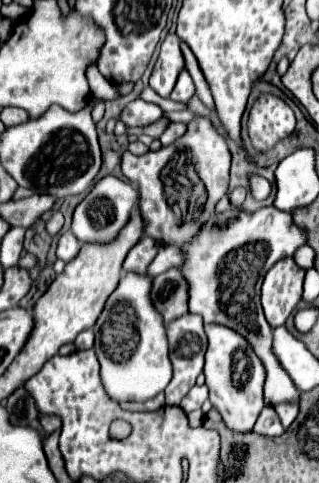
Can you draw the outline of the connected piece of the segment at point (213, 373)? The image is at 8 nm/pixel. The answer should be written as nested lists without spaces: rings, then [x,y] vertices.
[[[208,324],[204,326],[208,336],[204,376],[206,386],[210,388],[210,402],[222,414],[226,426],[236,432],[252,430],[260,410],[264,408],[264,364],[248,346],[248,340],[242,334],[236,334],[228,326]]]

